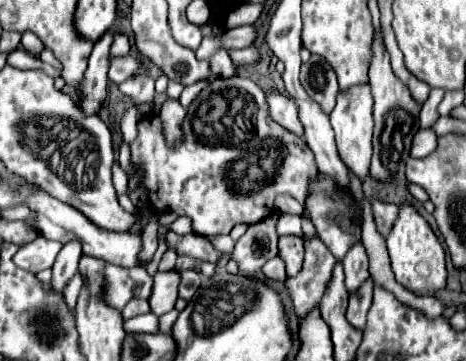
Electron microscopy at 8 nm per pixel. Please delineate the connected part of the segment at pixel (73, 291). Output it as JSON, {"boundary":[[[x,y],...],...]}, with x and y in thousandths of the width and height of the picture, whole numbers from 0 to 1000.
{"boundary":[[[161,765],[148,787],[144,787],[144,809],[139,809],[139,837],[144,837],[144,848],[148,848],[148,859],[152,859],[152,870],[161,870],[161,842],[165,842],[165,825],[170,825],[170,798],[174,798],[174,765]]]}

